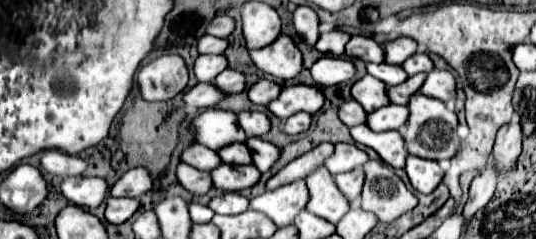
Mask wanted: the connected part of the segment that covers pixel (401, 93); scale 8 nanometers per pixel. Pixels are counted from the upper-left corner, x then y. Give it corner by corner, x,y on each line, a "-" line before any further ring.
416,74
416,76
410,76
406,82
388,88
386,94
388,94
390,104
406,104
410,94
414,94
422,86
424,80
426,80
426,74

